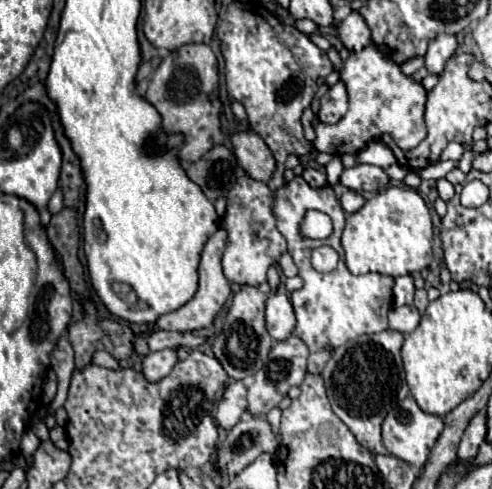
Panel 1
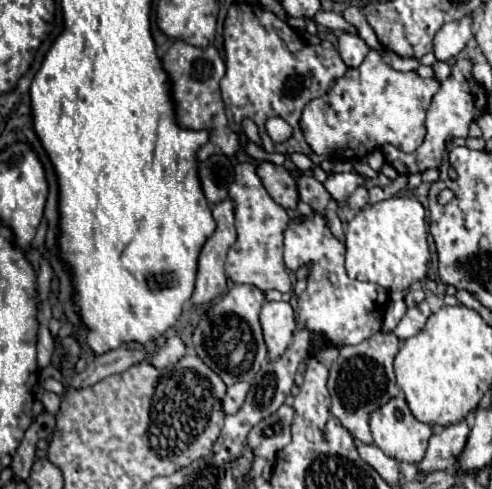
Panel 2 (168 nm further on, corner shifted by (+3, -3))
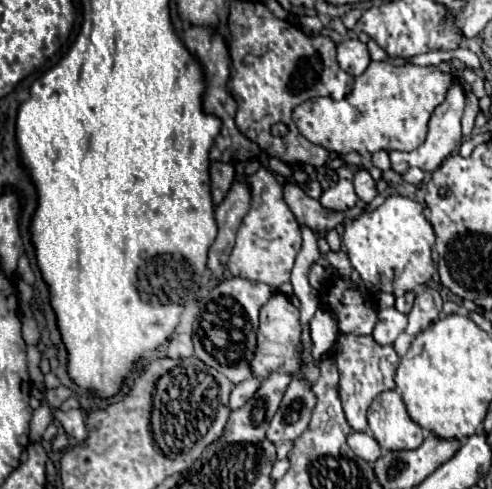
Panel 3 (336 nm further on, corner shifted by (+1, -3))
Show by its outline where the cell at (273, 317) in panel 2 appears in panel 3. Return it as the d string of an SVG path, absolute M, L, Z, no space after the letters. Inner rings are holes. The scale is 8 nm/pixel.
M274 293L270 297L270 301L260 309L260 329L258 329L258 349L254 355L254 375L258 377L266 377L272 371L280 369L288 359L294 359L298 355L296 345L300 341L300 321L298 321L298 309L288 301L286 295L282 293Z

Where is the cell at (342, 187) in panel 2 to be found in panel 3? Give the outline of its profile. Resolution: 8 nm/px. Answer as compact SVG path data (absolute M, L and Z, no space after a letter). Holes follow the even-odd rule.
M340 179L336 181L332 187L328 187L322 197L320 203L332 211L346 211L350 207L354 207L358 203L358 197L354 193L354 185L348 179Z

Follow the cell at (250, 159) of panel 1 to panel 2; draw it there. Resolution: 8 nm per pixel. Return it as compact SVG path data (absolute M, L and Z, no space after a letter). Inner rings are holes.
M260 163L258 175L268 189L270 197L282 205L284 209L296 209L298 205L298 187L296 179L284 167L276 167L274 163Z

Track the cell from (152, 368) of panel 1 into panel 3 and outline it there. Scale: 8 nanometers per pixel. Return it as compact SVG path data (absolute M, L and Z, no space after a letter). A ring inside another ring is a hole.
M180 333L180 335L176 335L174 339L170 339L170 343L168 343L168 351L166 351L166 353L168 353L170 359L184 359L184 357L190 357L190 355L194 353L190 335Z

